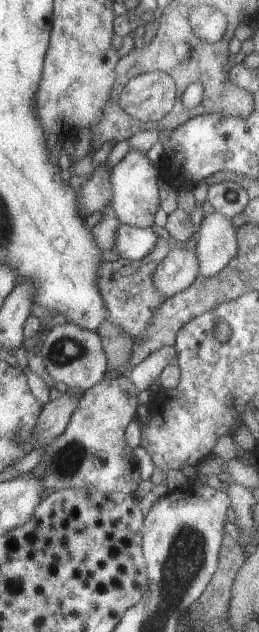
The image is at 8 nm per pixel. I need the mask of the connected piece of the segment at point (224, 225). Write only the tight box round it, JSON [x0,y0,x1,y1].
[195,211,237,277]

